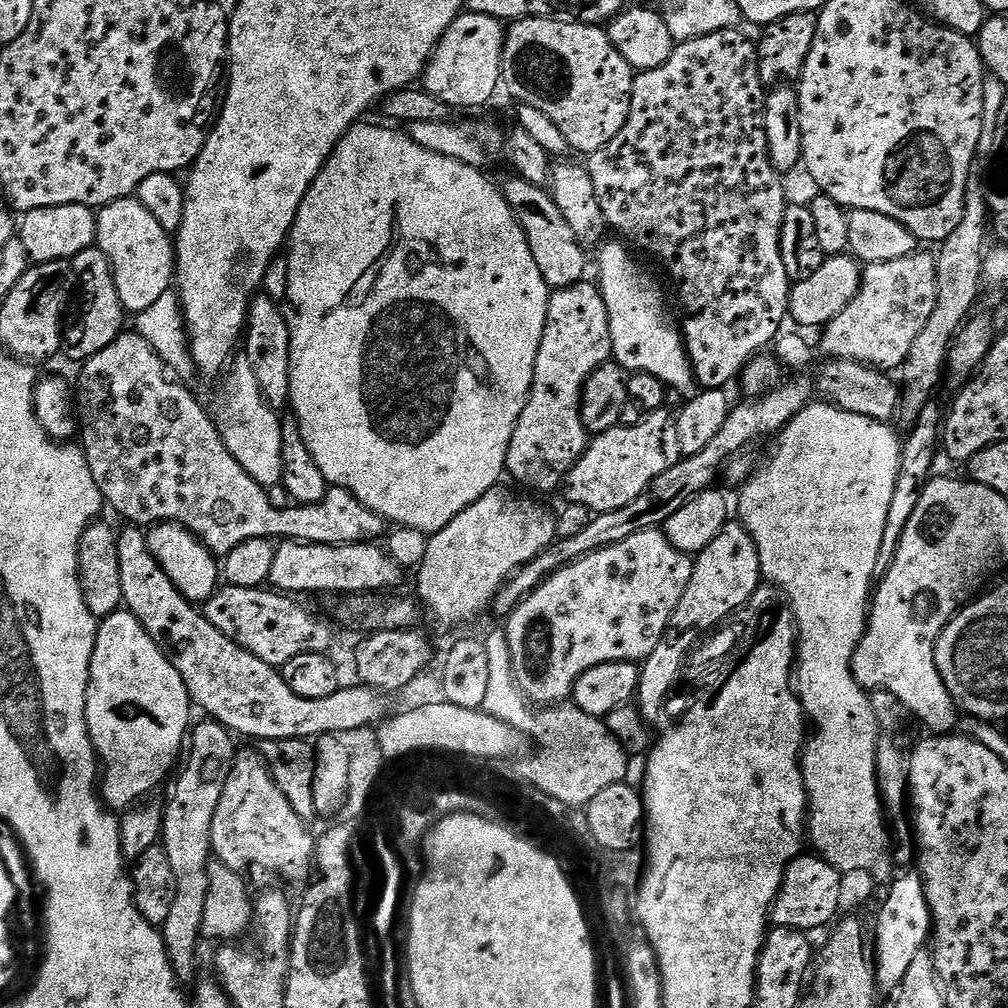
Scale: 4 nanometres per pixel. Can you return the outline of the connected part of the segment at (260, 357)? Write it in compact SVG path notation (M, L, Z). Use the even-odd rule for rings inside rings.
M257 294L252 297L248 306L248 319L242 337L242 352L250 362L250 370L254 370L254 378L258 378L258 386L262 390L266 403L277 410L289 407L290 394L290 326L289 317L280 313L281 305L265 296Z

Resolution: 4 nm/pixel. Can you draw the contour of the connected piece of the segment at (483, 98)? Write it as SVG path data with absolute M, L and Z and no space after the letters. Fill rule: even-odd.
M465 11L456 17L449 28L442 34L442 38L436 44L428 65L424 68L422 88L433 95L434 98L448 103L454 110L460 108L480 108L502 84L500 71L502 70L502 54L504 53L505 25L501 21L486 14Z

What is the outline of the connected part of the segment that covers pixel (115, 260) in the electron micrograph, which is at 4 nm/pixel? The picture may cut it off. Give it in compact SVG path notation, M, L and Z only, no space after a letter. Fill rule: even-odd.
M115 200L99 209L96 217L96 244L106 254L112 267L118 298L125 313L139 314L146 311L174 284L176 274L176 249L173 237L147 212L139 200Z

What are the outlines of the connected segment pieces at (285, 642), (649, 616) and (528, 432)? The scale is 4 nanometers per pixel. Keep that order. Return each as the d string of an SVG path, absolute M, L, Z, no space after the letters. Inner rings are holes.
M263 587L232 588L217 590L203 605L202 611L211 624L226 634L226 638L254 654L254 658L262 658L262 662L280 670L290 658L311 652L327 653L332 644L331 626L296 600L299 599Z
M651 528L645 532L634 534L634 538L626 538L626 542L618 542L614 546L603 548L589 556L583 556L581 560L575 560L573 564L558 569L554 575L540 583L506 618L508 625L503 631L510 646L510 662L514 666L516 685L520 687L521 692L533 705L556 706L571 697L574 682L583 672L590 670L590 666L598 666L606 662L618 662L619 660L644 661L652 653L654 646L658 646L665 630L668 629L670 618L678 606L678 598L682 598L682 594L686 590L686 582L690 582L693 563L693 557L687 556L685 552L674 550L674 546L670 546L670 542L664 537L663 531Z
M581 282L574 286L557 288L549 295L546 326L542 330L542 342L538 346L538 358L534 362L534 378L528 395L528 405L522 410L514 426L514 434L510 438L507 475L512 475L521 484L521 489L532 494L552 492L555 488L557 491L563 485L566 474L588 448L590 433L584 429L580 413L582 390L590 374L594 374L598 366L609 363L612 354L610 318L606 314L606 302L599 287L595 283L588 283Z

